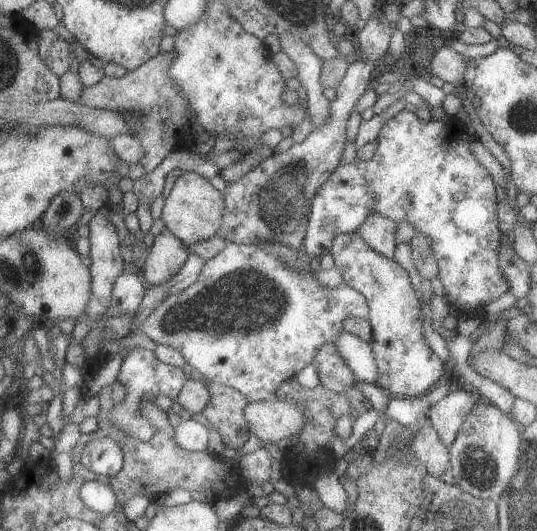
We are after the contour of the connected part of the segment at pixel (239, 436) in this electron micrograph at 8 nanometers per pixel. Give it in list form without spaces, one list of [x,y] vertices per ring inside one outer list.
[[[213,382],[208,383],[208,386],[213,398],[202,412],[209,422],[207,425],[221,435],[227,446],[239,450],[253,435],[245,416],[250,403],[248,397],[224,384]]]

